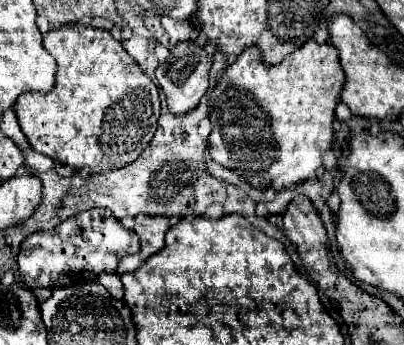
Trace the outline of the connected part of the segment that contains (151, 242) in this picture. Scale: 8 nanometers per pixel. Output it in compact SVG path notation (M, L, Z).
M136 215L134 233L140 237L140 257L148 259L164 247L164 235L170 229L168 217L152 217L152 215Z

